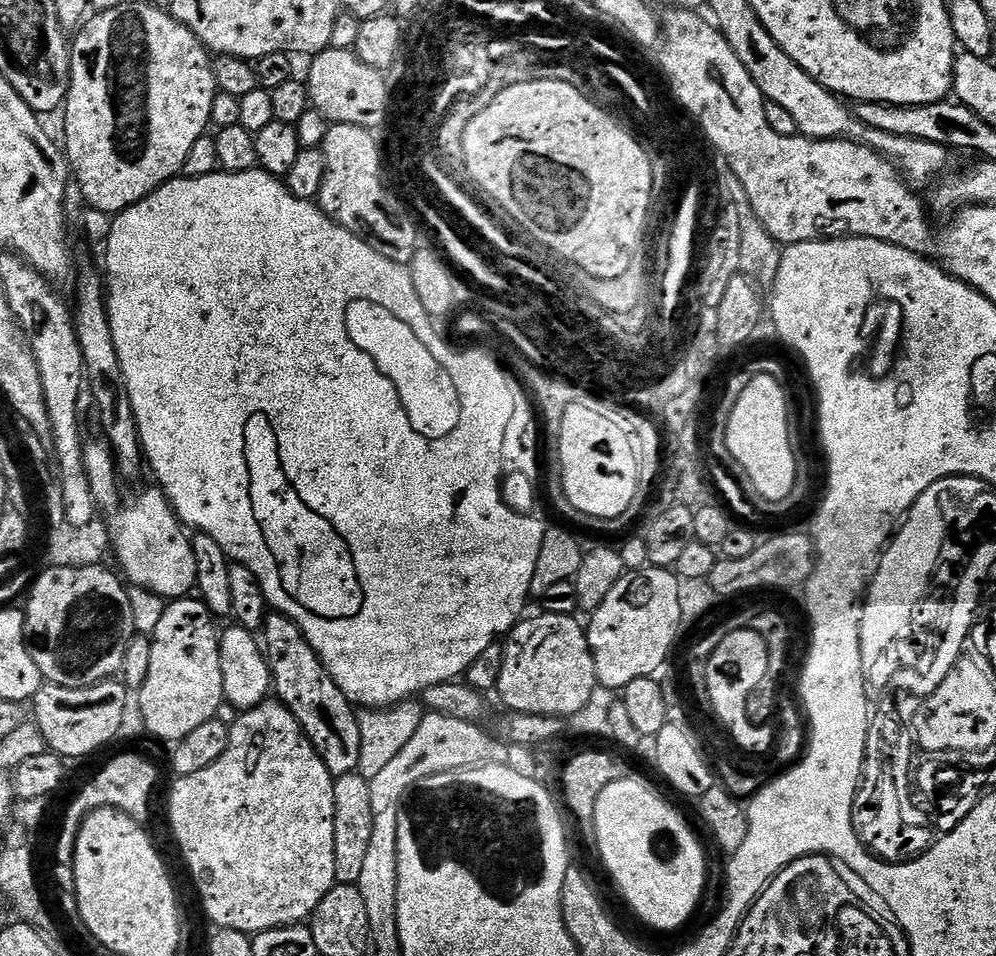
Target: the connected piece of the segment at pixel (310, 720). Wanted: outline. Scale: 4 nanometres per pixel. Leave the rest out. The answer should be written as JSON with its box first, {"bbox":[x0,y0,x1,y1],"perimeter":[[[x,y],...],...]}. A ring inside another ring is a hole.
{"bbox":[262,614,362,778],"perimeter":[[[279,614],[269,615],[262,629],[262,644],[266,649],[268,669],[272,671],[275,699],[288,708],[290,714],[294,714],[297,722],[304,727],[306,738],[314,746],[318,758],[326,762],[326,770],[330,770],[334,778],[355,773],[361,757],[362,739],[357,709],[352,701],[346,698],[346,694],[338,690],[334,678],[330,678],[326,666],[320,661],[318,654],[310,646],[310,642],[306,642],[302,630],[298,630],[298,626],[290,618]]]}

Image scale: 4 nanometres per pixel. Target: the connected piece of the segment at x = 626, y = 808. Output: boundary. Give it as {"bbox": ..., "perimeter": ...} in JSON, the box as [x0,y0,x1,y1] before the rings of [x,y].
{"bbox":[592,776,704,932],"perimeter":[[[627,776],[610,782],[610,786],[598,794],[592,823],[596,844],[609,874],[616,876],[615,887],[622,886],[628,891],[630,903],[636,904],[636,910],[644,912],[646,919],[676,932],[700,904],[700,895],[704,892],[704,848],[691,826],[680,817],[678,809],[671,808],[646,781]]]}

